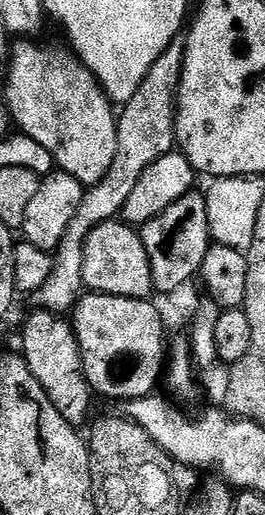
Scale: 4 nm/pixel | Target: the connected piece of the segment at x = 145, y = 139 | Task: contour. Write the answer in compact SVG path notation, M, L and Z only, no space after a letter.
M179 40L171 42L169 48L165 48L165 52L157 56L145 80L141 80L141 88L137 88L137 92L133 92L133 96L122 103L117 114L117 156L113 156L113 164L103 179L84 193L83 203L77 208L73 220L69 220L69 228L65 228L65 236L59 249L54 251L53 265L48 269L38 289L34 291L33 297L39 301L38 309L63 316L74 307L85 290L83 264L88 236L102 222L118 219L123 213L125 200L129 200L137 180L141 180L141 172L145 172L149 164L157 164L161 156L176 149L175 115L179 104L184 56L184 43Z

